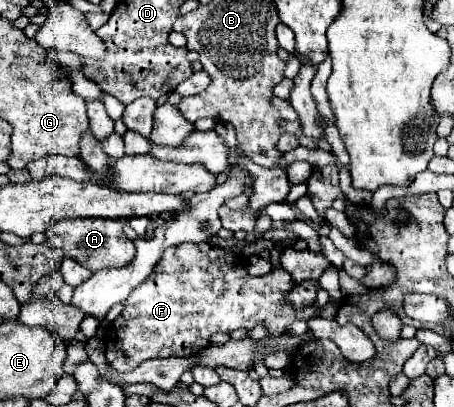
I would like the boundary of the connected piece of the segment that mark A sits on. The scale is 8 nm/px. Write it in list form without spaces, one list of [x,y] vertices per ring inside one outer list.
[[[114,219],[62,221],[62,223],[54,223],[54,227],[50,227],[48,241],[52,247],[60,249],[66,257],[72,257],[74,261],[78,259],[78,263],[82,267],[96,273],[106,267],[126,267],[134,259],[134,255],[136,255],[134,241],[126,237],[122,227],[124,227],[122,221],[114,221]]]

